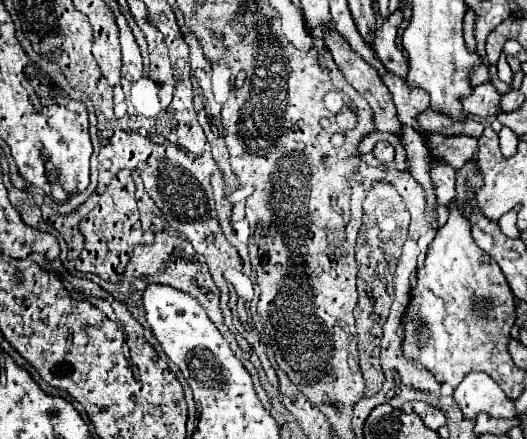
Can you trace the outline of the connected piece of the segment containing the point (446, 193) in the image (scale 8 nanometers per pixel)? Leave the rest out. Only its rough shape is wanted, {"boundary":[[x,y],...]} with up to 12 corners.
{"boundary":[[433,165],[439,205],[455,199],[455,169]]}

